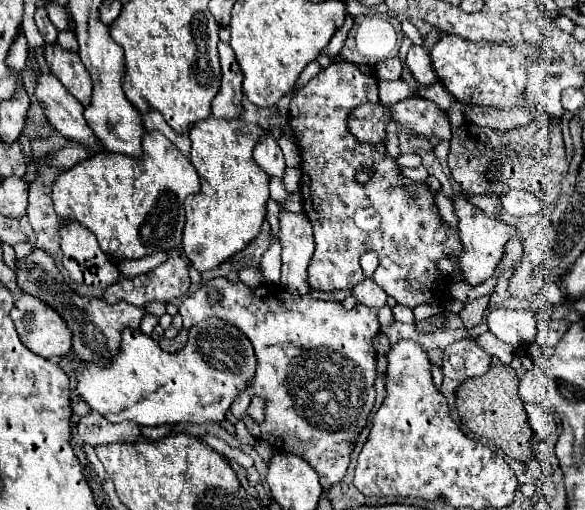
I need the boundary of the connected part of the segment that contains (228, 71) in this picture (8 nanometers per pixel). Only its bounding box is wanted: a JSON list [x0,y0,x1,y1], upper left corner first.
[212,43,242,119]

